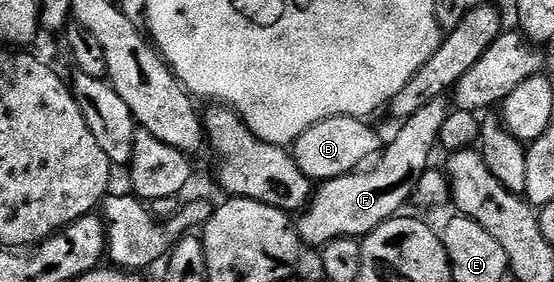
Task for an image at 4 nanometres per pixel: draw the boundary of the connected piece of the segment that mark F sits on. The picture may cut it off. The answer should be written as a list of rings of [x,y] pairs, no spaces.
[[[436,101],[425,105],[425,109],[421,109],[411,119],[406,120],[400,126],[403,128],[396,133],[395,140],[388,147],[386,144],[382,148],[381,158],[374,164],[376,167],[372,171],[360,169],[352,174],[342,175],[336,179],[328,179],[318,184],[309,206],[297,219],[299,237],[308,248],[316,247],[316,249],[322,249],[338,239],[362,240],[370,231],[377,229],[377,225],[396,218],[402,212],[399,210],[407,202],[409,204],[412,202],[421,177],[429,169],[430,163],[427,162],[431,159],[431,150],[436,150],[439,134],[441,133],[441,125],[445,125],[445,117],[449,114],[449,107],[446,107],[445,104],[446,102]]]

